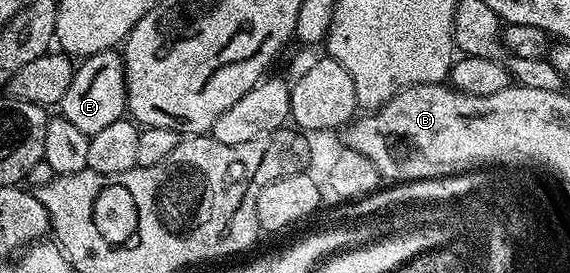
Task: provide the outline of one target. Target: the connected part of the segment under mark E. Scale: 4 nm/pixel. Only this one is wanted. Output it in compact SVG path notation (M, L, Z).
M109 50L93 56L83 57L72 73L70 90L62 94L58 105L59 115L71 122L77 130L82 130L91 138L110 126L110 122L118 122L125 115L128 106L128 95L124 82L124 58L119 51Z

